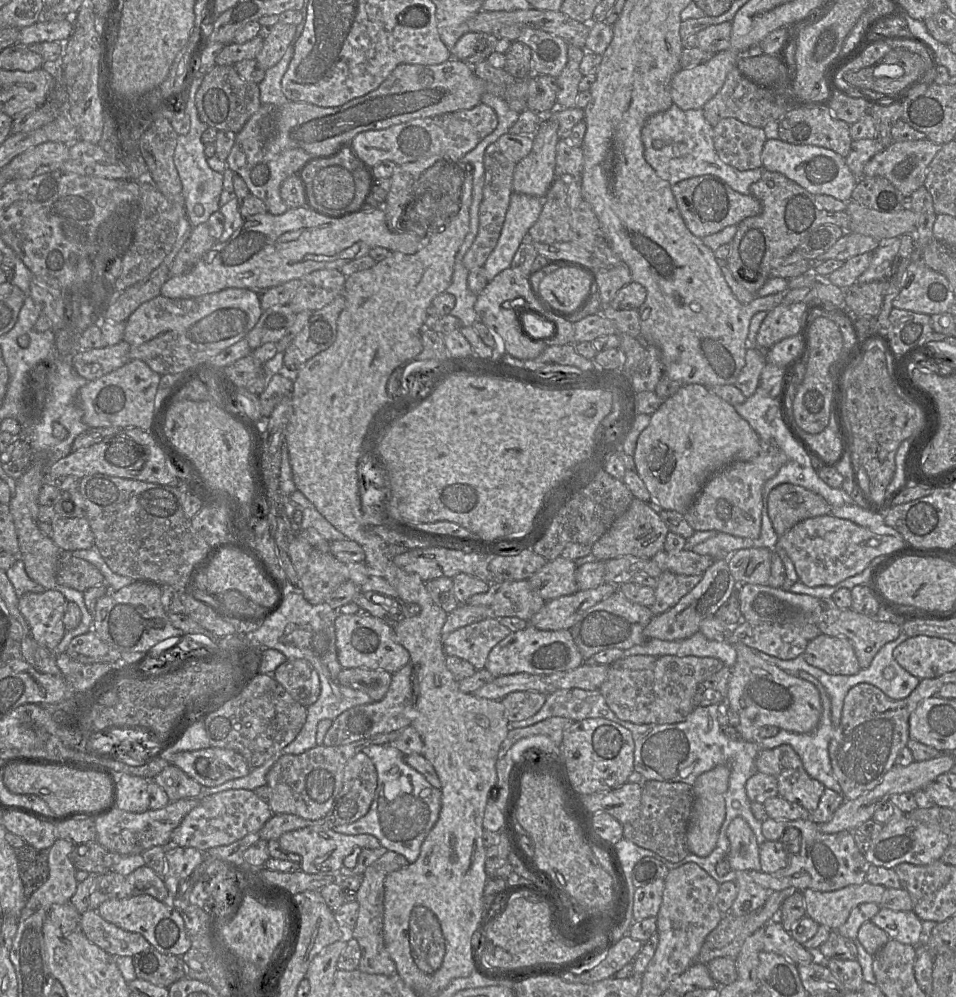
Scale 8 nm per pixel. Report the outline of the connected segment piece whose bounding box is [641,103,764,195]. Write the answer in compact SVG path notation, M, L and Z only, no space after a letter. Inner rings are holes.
M673 103L668 110L654 114L646 121L641 138L646 162L671 186L685 179L711 174L724 180L733 190L748 195L751 194L750 186L760 180L764 172L763 167L741 171L719 158L714 147L713 126L705 119L703 109L682 110ZM657 139L663 143L659 149L653 146ZM675 143L685 143L688 154L676 157L673 153Z

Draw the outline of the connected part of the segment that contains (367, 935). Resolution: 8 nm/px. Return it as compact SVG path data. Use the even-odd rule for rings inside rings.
M387 851L379 859L366 868L362 875L362 883L357 891L359 903L358 918L352 936L358 941L361 949L361 960L357 969L369 974L392 976L397 973L396 964L391 958L384 942L384 880L388 874L397 871L410 863L401 854Z

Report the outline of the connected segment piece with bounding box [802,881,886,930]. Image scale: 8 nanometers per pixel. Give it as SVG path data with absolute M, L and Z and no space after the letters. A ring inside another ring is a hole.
M868 881L834 891L804 890L806 915L819 925L836 930L846 922L851 911L863 903L880 904L885 887Z

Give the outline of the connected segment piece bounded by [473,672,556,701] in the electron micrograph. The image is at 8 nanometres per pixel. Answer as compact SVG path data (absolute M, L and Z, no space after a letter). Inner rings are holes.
M523 672L496 677L473 694L477 697L501 701L506 695L516 691L536 691L548 695L555 690L545 682L544 675Z

